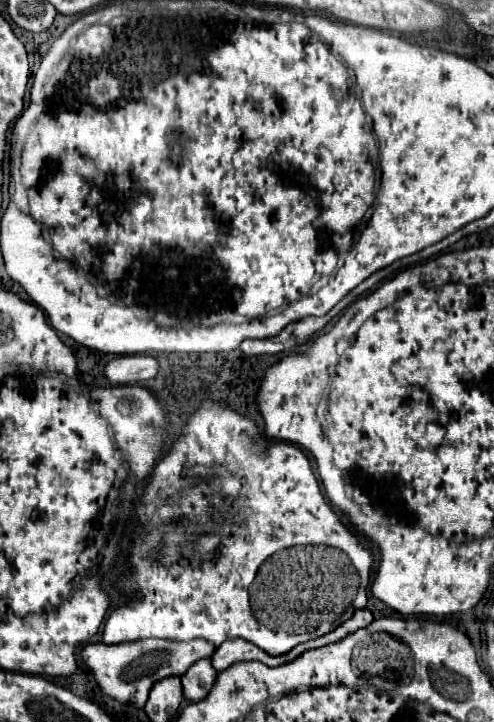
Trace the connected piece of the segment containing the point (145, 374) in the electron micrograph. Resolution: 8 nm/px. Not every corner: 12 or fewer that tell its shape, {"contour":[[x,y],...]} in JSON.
{"contour":[[114,358],[104,374],[114,384],[154,378],[160,370],[156,358]]}

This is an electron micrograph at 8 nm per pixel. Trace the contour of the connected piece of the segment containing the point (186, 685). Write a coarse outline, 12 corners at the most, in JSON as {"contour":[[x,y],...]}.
{"contour":[[202,658],[182,676],[186,700],[208,696],[218,678],[210,658]]}

